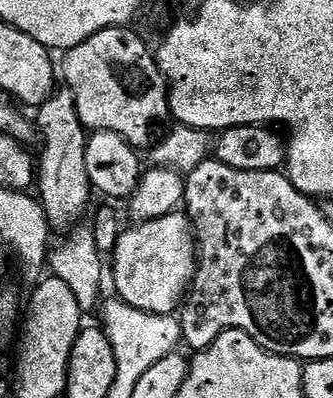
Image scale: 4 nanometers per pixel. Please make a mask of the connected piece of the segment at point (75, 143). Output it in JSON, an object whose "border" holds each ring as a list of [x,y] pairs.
{"border":[[[58,88],[36,111],[35,126],[39,138],[45,141],[45,147],[39,154],[38,182],[35,190],[43,212],[49,221],[50,231],[72,231],[82,225],[81,217],[88,215],[89,201],[95,198],[91,180],[87,176],[87,131],[79,120],[79,112],[75,108],[75,96],[68,88]]]}

